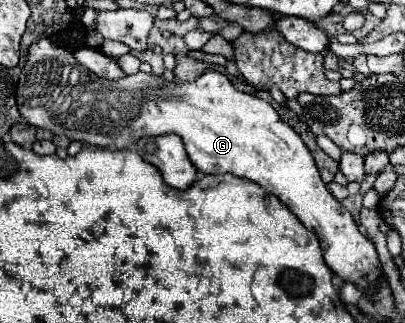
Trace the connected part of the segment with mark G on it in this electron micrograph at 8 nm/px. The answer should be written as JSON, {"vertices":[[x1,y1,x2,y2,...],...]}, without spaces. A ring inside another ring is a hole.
{"vertices":[[39,39,29,47,29,59,19,77,17,107,21,117,33,127,47,129,55,135,67,135,71,141,83,141,89,145,109,149,125,149,145,135,175,133,183,139,191,163,197,165,201,173,205,175,233,173,237,177,251,179,257,185,261,185,267,193,277,195,295,213,295,217,321,239,319,243,323,249,325,263,335,275,359,287,375,283,375,279,381,275,375,245,365,235,359,233,351,213,331,195,303,139,287,123,279,119,277,111,267,101,235,89,235,85,219,71,207,69,193,83,181,85,167,83,155,75,147,75,141,71,111,83,93,77,93,73,89,73,89,69,85,69,81,63,77,63,73,53,67,51,65,47,59,47,49,39]]}

